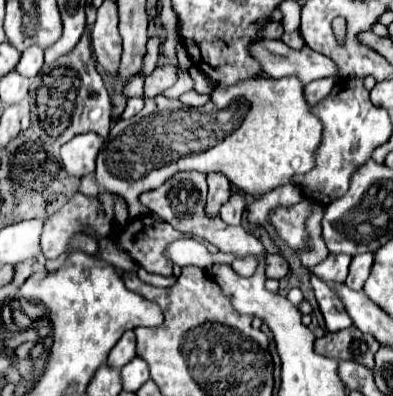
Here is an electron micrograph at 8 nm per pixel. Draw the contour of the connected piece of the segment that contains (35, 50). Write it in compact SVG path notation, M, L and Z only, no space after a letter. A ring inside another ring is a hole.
M30 47L22 53L20 65L16 67L16 71L24 77L36 77L40 73L42 65L44 65L44 51L40 47Z

